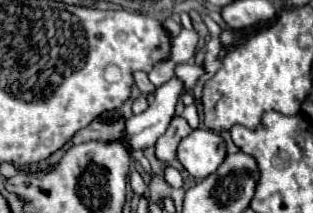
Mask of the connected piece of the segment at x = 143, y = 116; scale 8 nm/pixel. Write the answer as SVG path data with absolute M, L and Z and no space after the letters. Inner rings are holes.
M171 78L155 90L155 100L149 108L137 116L131 116L127 124L127 140L129 150L145 150L153 146L157 138L167 130L169 122L175 116L177 100L183 94L183 82L179 78Z

